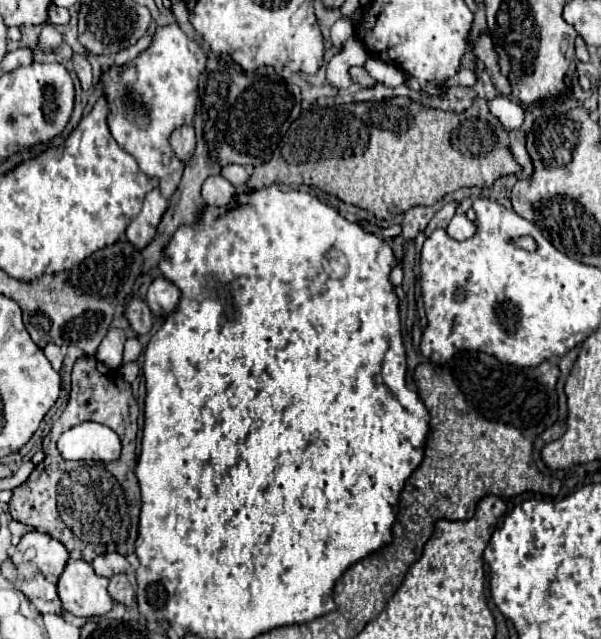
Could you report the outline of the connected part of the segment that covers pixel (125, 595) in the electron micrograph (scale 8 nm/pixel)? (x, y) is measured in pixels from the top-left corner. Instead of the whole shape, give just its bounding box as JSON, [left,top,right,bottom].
[108,573,136,607]

